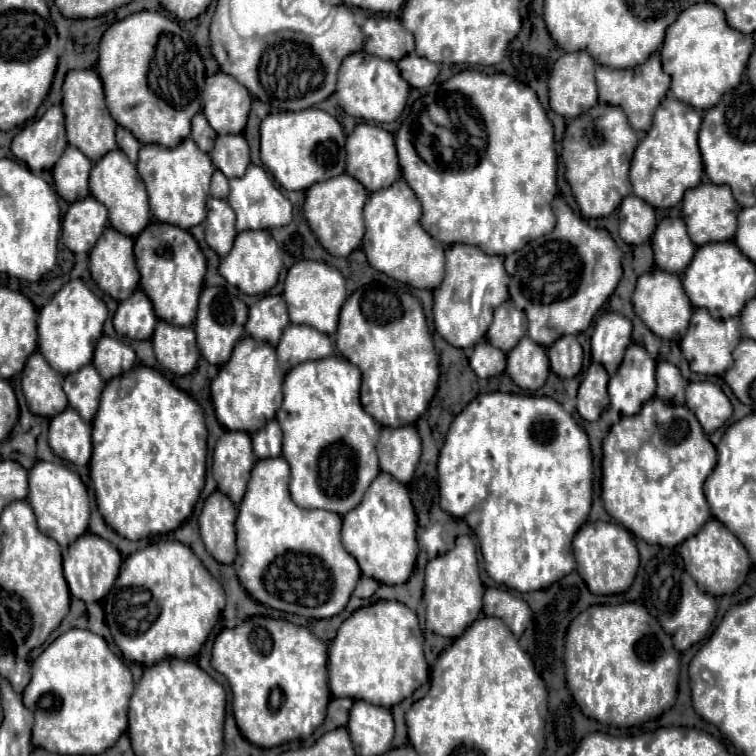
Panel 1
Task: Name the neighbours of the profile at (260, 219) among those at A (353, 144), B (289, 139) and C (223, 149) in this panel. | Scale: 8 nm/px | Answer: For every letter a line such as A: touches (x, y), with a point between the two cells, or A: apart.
A: apart
B: touches (270, 175)
C: touches (241, 174)

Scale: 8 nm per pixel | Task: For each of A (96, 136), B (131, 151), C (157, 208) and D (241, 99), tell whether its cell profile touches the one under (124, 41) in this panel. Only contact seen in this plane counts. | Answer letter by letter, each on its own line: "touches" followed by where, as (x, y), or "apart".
A: touches (105, 98)
B: touches (131, 132)
C: touches (166, 145)
D: touches (201, 93)

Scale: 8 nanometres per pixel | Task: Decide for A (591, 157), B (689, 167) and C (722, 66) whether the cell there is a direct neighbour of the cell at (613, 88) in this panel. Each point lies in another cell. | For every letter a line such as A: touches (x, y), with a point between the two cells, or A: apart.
A: touches (624, 114)
B: touches (654, 113)
C: touches (665, 72)

